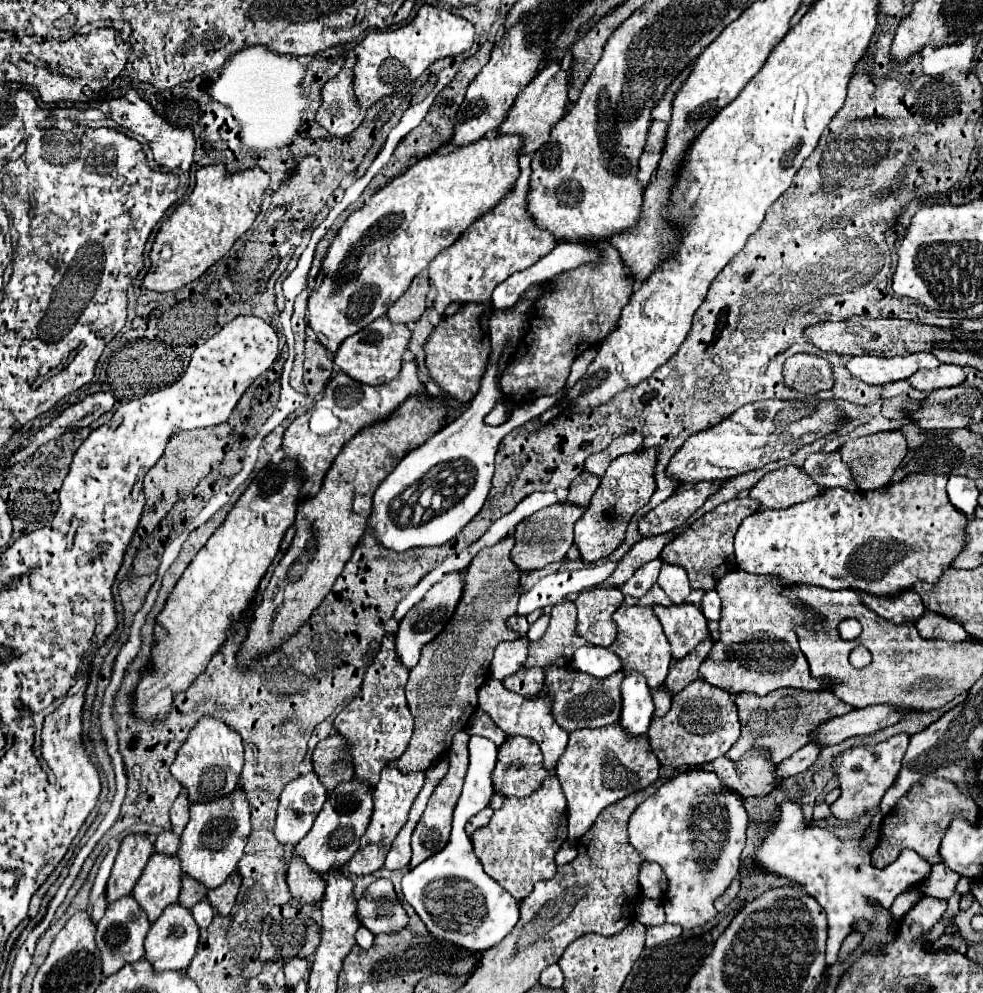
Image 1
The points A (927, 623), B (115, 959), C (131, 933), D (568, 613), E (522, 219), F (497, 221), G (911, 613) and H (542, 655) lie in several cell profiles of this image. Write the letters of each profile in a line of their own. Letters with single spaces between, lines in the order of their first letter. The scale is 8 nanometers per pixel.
A
B C
D H
E F
G

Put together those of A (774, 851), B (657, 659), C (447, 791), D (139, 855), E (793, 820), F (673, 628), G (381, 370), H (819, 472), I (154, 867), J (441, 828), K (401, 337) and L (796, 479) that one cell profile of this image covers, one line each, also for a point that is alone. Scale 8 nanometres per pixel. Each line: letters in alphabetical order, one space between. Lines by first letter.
A E
B
C J
D
F
G K
H
I
L

